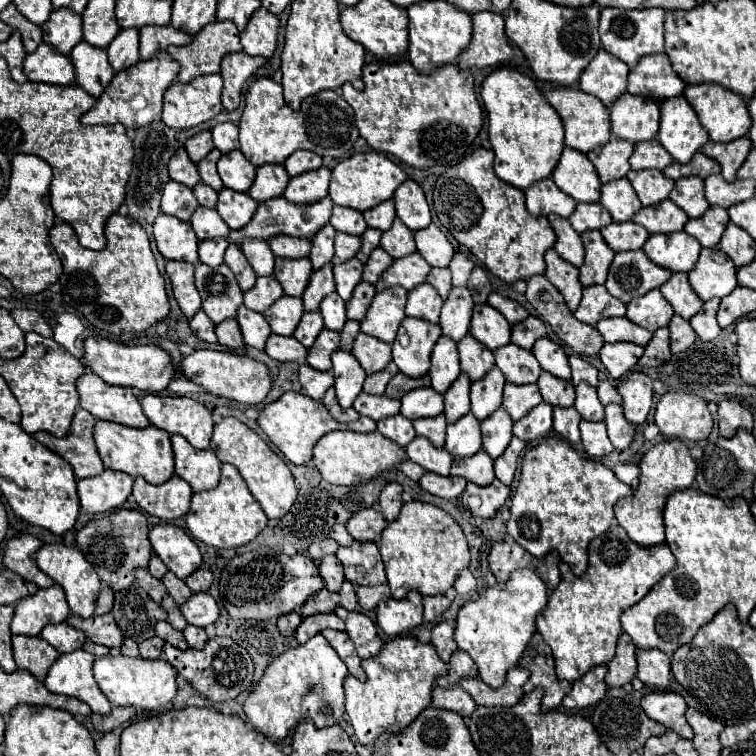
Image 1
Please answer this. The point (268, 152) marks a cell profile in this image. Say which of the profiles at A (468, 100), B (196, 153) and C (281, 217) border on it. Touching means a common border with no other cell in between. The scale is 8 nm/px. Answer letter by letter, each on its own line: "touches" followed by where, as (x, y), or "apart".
A: touches (352, 110)
B: apart
C: apart

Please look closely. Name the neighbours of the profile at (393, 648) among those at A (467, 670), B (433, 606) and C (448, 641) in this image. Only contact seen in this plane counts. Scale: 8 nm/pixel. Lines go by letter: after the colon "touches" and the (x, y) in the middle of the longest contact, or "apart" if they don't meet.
A: touches (444, 675)
B: apart
C: touches (438, 654)

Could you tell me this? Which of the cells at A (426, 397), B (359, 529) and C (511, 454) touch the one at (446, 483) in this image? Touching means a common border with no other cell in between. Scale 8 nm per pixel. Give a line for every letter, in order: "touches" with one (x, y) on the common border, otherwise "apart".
A: apart
B: apart
C: apart

